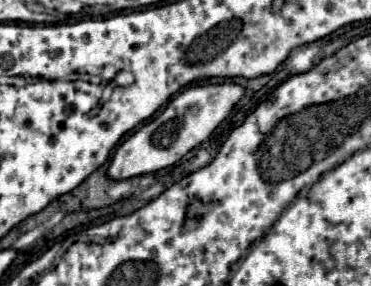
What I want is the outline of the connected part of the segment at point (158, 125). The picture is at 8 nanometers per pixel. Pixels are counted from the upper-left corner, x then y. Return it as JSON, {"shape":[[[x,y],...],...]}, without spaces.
{"shape":[[[233,82],[189,86],[187,90],[181,90],[169,100],[167,108],[159,116],[143,124],[117,148],[109,166],[109,178],[125,180],[125,178],[157,172],[175,164],[181,156],[185,156],[189,150],[193,150],[203,140],[207,140],[243,96],[245,96],[245,88]]]}

